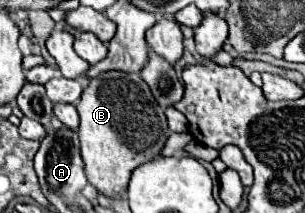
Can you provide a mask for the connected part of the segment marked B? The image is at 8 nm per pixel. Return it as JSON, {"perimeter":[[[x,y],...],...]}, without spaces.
{"perimeter":[[[101,73],[87,83],[75,107],[81,115],[79,141],[87,181],[107,197],[125,191],[131,171],[159,155],[171,133],[163,109],[139,73]]]}

